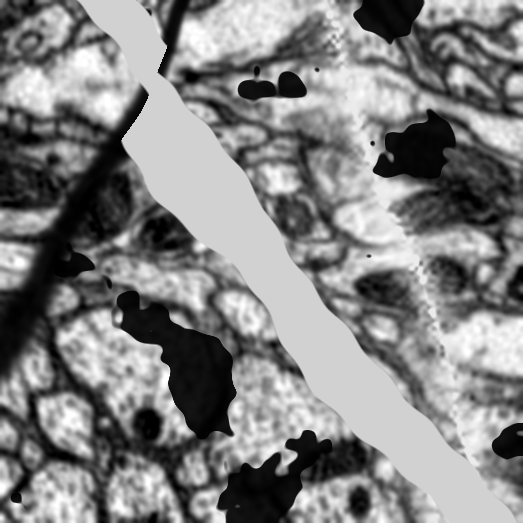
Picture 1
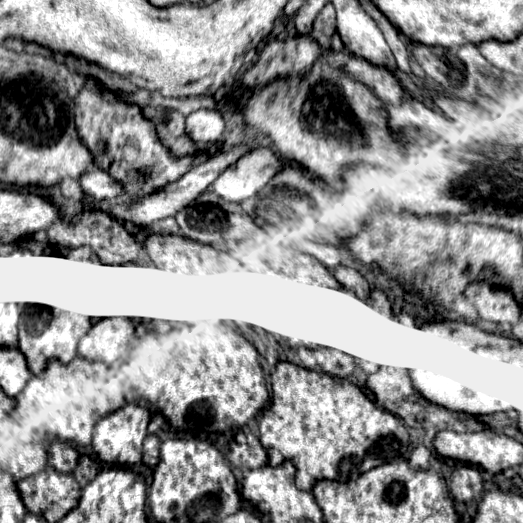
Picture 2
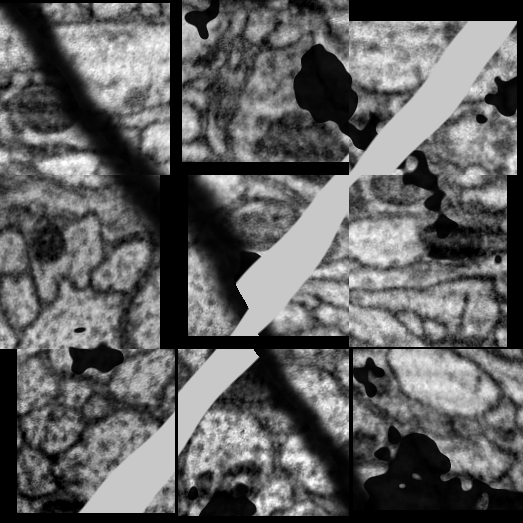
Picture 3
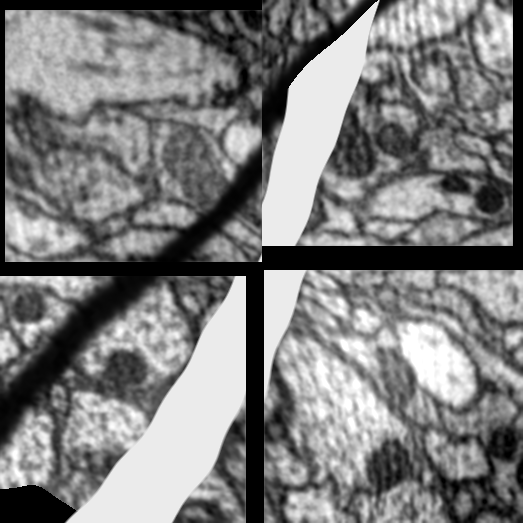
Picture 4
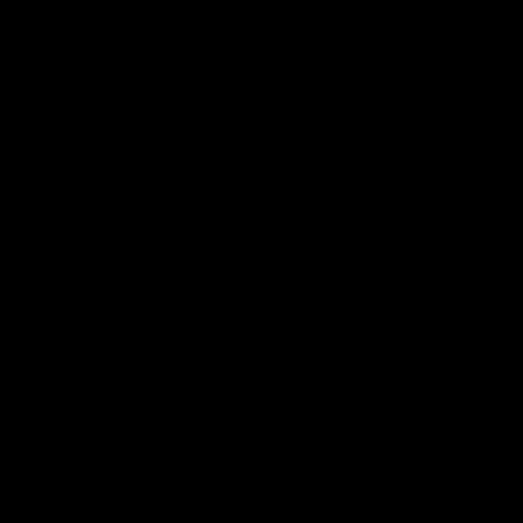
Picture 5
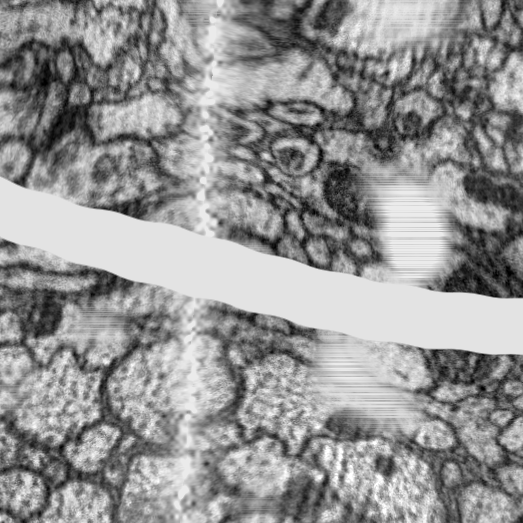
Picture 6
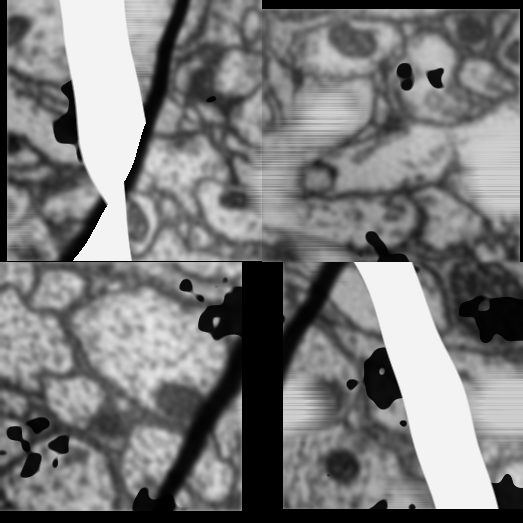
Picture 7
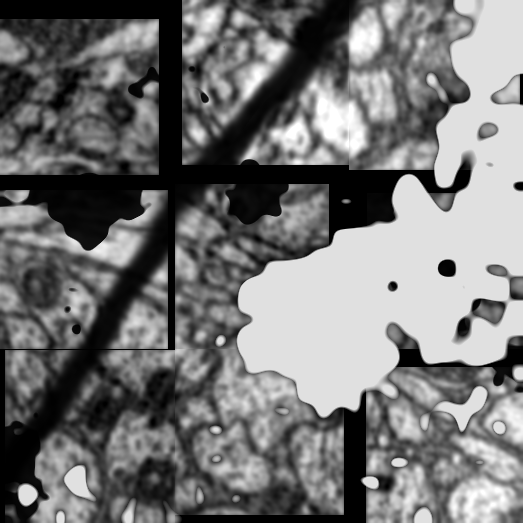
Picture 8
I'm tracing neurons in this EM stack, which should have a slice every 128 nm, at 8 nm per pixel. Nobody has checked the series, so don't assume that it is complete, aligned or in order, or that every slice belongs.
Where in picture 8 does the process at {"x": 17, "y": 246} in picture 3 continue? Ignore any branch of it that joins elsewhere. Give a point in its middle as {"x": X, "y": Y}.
{"x": 6, "y": 299}

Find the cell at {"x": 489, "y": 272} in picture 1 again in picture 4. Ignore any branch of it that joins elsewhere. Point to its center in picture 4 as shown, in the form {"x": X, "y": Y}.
{"x": 447, "y": 298}

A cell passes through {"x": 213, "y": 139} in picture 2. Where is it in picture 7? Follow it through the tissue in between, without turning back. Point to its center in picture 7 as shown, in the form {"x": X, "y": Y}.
{"x": 11, "y": 152}

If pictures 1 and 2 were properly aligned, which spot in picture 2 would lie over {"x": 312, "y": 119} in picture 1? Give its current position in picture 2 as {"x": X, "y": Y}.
{"x": 290, "y": 89}

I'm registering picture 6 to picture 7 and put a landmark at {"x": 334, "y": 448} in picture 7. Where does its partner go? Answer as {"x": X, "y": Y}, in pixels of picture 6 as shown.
{"x": 377, "y": 451}

